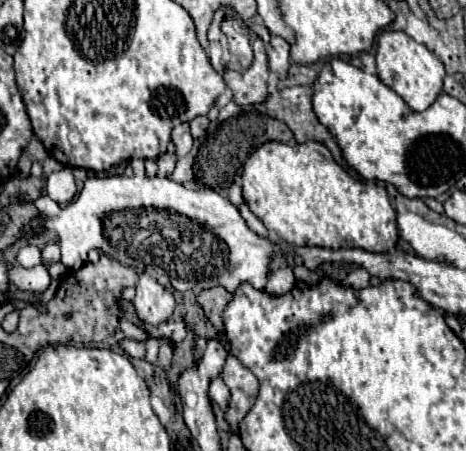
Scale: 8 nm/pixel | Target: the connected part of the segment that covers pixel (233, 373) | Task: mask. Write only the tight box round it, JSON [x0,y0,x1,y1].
[222,355,258,433]

